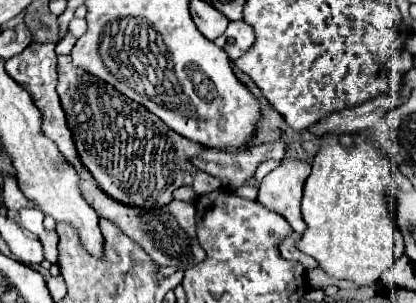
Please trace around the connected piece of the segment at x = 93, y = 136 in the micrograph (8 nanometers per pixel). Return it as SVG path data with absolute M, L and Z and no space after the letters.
M70 56L58 58L58 96L78 154L108 196L124 204L154 208L168 204L172 192L186 184L194 186L196 194L206 194L222 186L218 178L190 164L190 158L202 150L200 144L176 134L142 104L122 96L110 84L74 68Z

